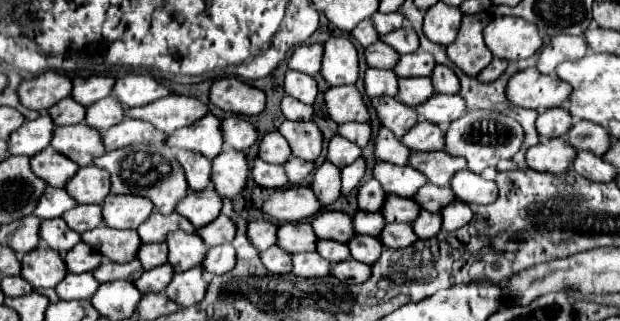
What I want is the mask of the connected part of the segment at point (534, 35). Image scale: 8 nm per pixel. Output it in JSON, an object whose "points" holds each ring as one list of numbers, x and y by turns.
{"points":[[498,16,484,28,484,40,496,58,514,62,534,56,542,48,542,38,532,22,514,16]]}

